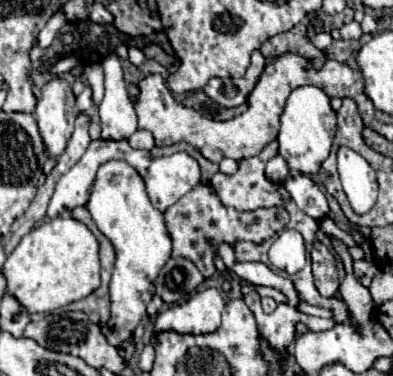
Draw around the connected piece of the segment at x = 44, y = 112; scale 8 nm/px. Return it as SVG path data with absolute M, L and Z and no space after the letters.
M51 80L43 86L43 94L33 112L47 156L63 154L75 122L75 96L67 80Z

